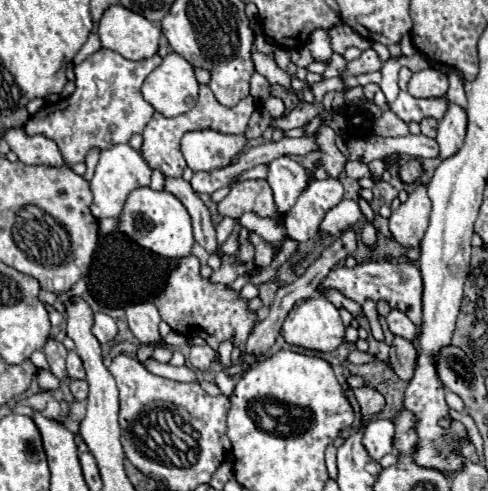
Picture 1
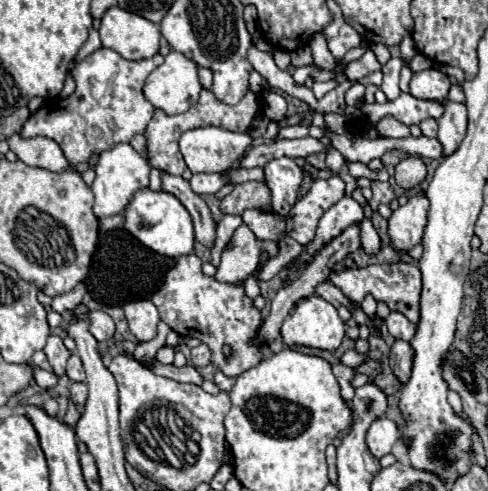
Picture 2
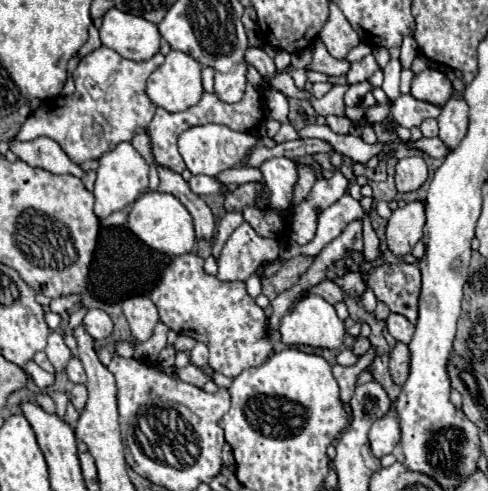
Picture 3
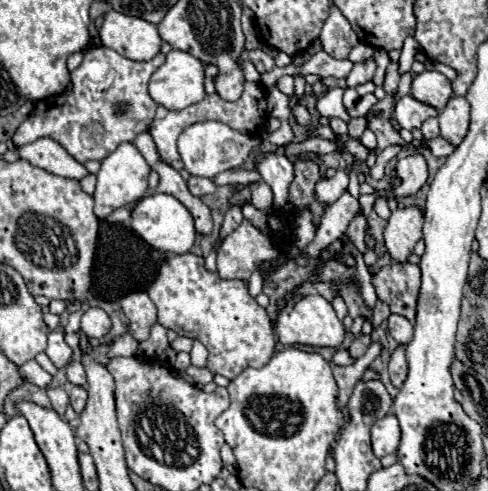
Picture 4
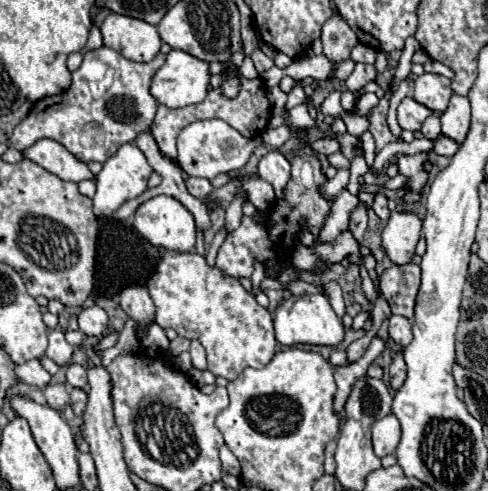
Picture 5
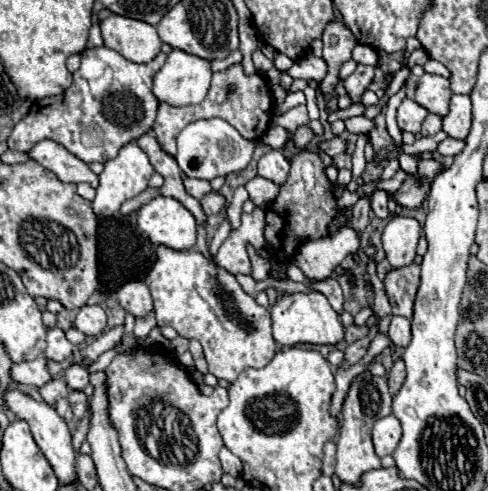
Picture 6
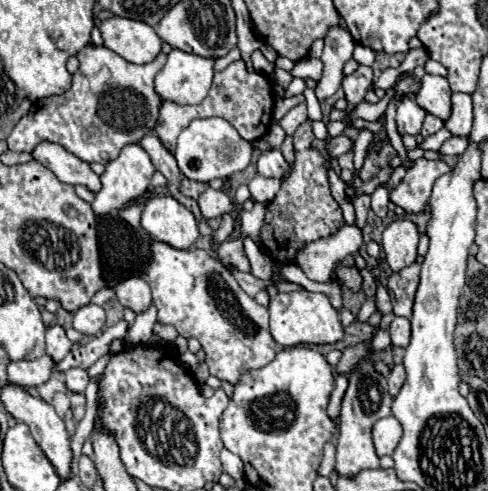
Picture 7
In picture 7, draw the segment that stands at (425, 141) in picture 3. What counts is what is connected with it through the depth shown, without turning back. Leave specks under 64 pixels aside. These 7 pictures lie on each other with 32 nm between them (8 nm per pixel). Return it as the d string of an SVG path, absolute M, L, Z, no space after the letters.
M448 138L448 140L440 146L440 154L458 156L460 152L464 152L466 146L468 146L468 138Z

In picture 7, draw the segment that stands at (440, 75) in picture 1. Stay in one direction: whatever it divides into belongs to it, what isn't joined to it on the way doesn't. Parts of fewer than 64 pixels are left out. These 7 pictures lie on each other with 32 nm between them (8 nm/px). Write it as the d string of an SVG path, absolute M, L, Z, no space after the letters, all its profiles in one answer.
M424 74L420 78L420 88L416 92L416 104L422 106L426 112L446 120L450 112L450 94L452 92L446 78Z

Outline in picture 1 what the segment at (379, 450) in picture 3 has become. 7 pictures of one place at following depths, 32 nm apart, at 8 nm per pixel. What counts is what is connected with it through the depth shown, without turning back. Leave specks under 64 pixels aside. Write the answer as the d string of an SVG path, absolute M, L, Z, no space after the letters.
M378 418L368 424L368 428L364 430L362 444L372 460L380 460L388 452L392 452L392 436L394 436L394 428L390 420Z

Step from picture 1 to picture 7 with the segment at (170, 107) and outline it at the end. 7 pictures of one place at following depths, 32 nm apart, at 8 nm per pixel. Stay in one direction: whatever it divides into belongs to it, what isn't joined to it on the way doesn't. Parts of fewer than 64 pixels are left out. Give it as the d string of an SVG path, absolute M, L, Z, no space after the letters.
M174 48L154 78L154 90L162 100L174 104L200 104L212 86L212 76L214 58L202 58Z

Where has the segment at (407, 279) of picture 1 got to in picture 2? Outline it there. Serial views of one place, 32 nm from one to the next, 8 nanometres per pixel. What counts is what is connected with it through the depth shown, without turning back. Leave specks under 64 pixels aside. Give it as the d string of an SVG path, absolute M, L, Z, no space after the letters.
M396 262L396 264L372 264L366 268L342 268L334 270L328 276L328 282L334 284L336 288L342 290L344 296L348 296L352 302L360 304L366 296L372 296L374 300L382 300L390 306L390 310L402 312L408 316L412 324L418 324L420 320L420 290L422 290L422 280L420 280L420 270L416 264L406 264L406 262Z

